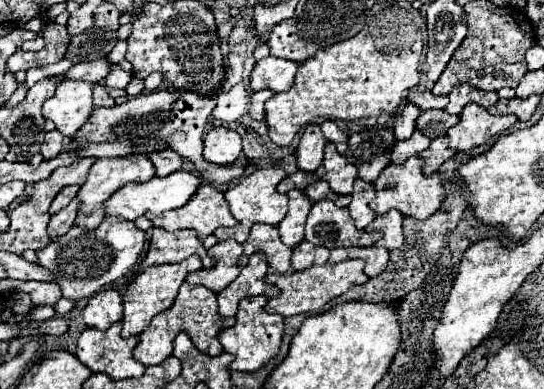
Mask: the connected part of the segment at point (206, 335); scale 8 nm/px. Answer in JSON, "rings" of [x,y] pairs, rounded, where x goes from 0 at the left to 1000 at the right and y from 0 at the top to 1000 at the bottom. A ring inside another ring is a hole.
{"rings":[[[336,728],[329,743],[329,758],[318,779],[318,789],[303,805],[292,805],[281,815],[278,835],[256,861],[256,887],[244,902],[244,918],[252,928],[259,928],[263,938],[292,938],[300,933],[314,907],[318,907],[318,877],[325,866],[325,856],[340,851],[347,861],[347,871],[355,877],[355,887],[381,907],[381,913],[406,913],[410,892],[399,871],[399,856],[410,846],[410,815],[399,799],[399,753],[369,738],[369,733],[351,733],[351,728]]]}

